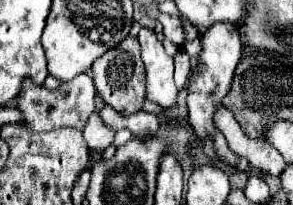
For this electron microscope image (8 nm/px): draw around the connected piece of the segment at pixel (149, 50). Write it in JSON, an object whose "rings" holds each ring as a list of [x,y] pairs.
{"rings":[[[142,29],[138,35],[142,49],[142,63],[146,69],[146,99],[170,109],[176,105],[178,87],[174,85],[174,59],[164,51],[152,29]]]}

